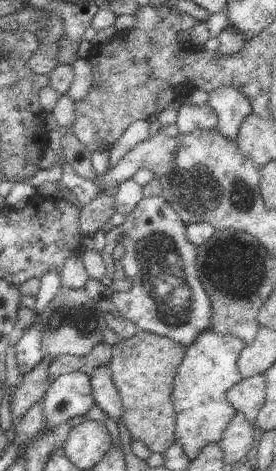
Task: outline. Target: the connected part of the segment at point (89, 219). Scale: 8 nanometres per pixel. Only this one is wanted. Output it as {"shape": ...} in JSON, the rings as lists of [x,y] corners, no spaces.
{"shape":[[[100,193],[89,204],[79,207],[78,232],[83,237],[94,236],[111,220],[115,212],[113,193]]]}

